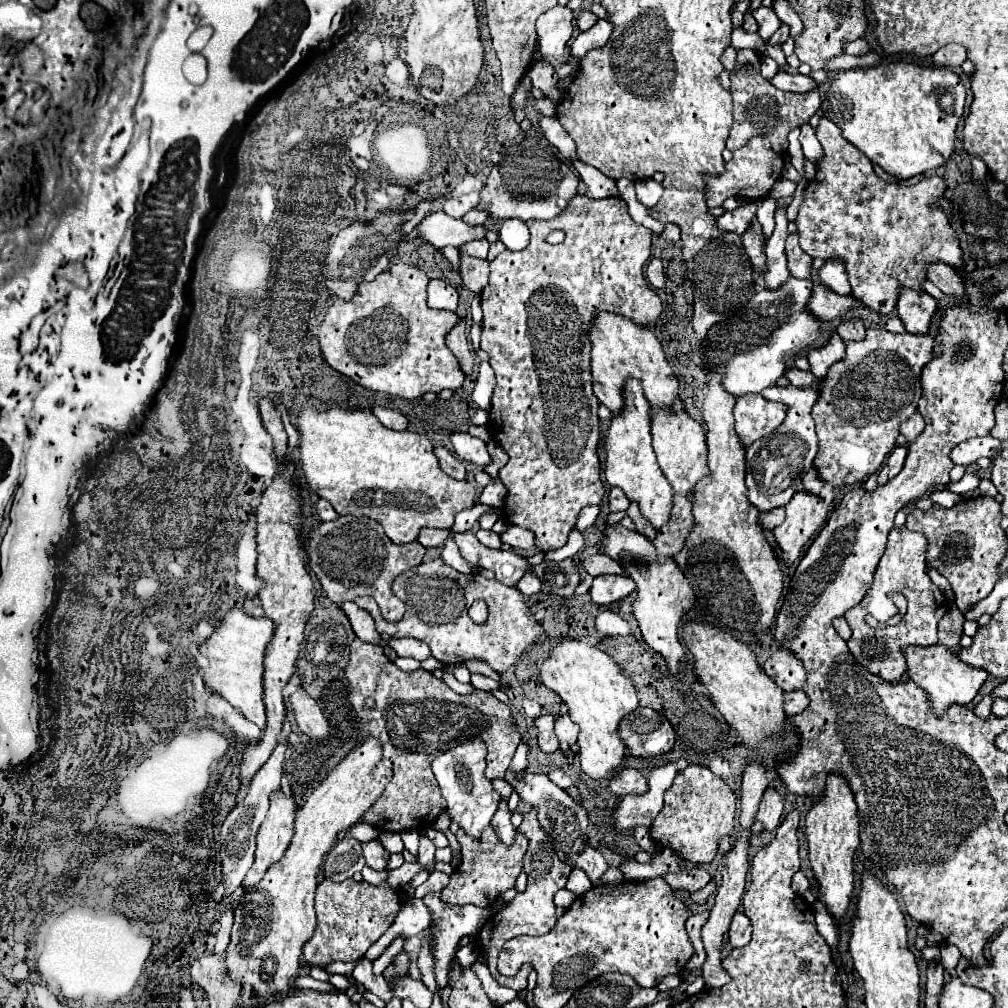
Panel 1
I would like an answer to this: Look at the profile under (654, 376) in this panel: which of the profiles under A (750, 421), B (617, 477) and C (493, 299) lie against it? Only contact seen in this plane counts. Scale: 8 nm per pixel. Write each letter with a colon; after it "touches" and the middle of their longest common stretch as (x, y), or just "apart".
A: apart
B: touches (623, 394)
C: touches (590, 343)

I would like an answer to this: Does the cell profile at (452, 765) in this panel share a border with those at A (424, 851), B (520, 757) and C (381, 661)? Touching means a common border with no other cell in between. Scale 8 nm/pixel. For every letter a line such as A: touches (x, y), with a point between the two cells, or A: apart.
A: apart
B: apart
C: touches (453, 748)

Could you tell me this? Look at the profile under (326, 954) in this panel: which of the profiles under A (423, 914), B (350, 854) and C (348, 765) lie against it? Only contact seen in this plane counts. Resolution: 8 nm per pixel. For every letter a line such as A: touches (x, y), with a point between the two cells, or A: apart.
A: touches (385, 930)
B: touches (334, 881)
C: touches (315, 917)

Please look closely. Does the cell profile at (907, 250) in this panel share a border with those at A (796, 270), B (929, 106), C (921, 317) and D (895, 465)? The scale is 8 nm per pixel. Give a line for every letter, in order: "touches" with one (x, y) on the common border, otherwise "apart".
A: touches (802, 249)
B: touches (848, 140)
C: touches (899, 294)
D: apart

